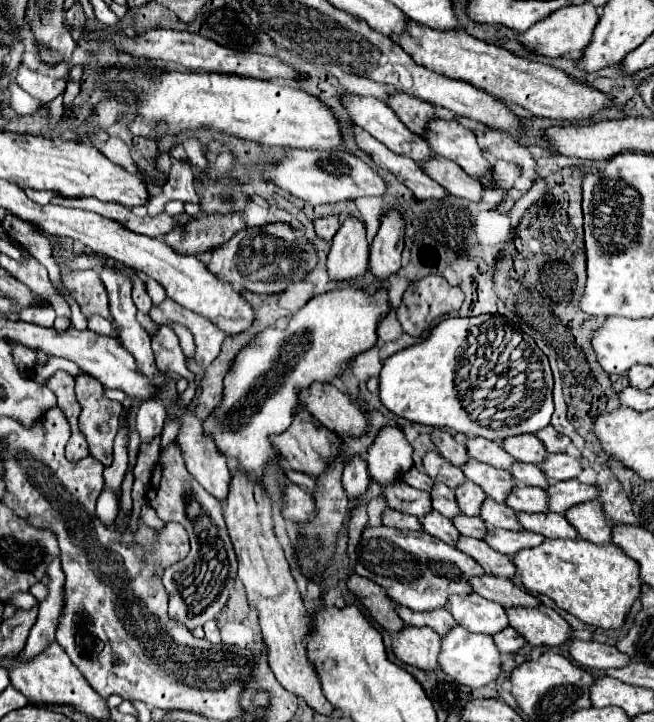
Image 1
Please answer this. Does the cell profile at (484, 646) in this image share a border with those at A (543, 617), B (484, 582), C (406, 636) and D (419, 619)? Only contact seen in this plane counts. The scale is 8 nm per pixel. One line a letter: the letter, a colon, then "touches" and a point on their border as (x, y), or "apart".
A: apart
B: apart
C: touches (438, 653)
D: touches (449, 630)

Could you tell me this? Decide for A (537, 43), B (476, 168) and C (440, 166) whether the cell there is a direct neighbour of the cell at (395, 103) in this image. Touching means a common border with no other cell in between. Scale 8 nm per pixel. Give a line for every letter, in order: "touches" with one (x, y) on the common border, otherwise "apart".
A: apart
B: touches (426, 123)
C: apart

